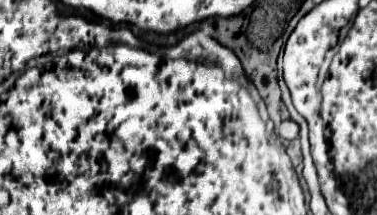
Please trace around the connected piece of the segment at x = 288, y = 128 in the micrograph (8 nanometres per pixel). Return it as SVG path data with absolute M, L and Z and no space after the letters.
M287 119L287 121L283 121L283 123L279 125L277 133L279 133L283 139L287 139L287 141L297 139L297 137L299 137L299 125L297 125L293 119Z

